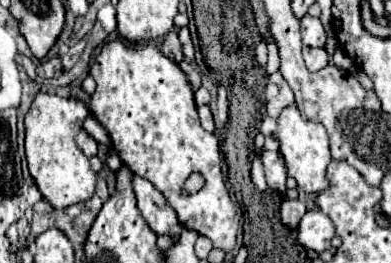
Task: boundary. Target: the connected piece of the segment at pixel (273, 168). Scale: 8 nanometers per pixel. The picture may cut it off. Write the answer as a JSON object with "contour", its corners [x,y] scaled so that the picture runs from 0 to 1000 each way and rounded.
{"contour":[[[668,582],[673,627],[678,627],[678,665],[683,665],[683,703],[708,726],[729,734],[729,688],[734,688],[734,635],[729,612],[719,605],[714,582]]]}

